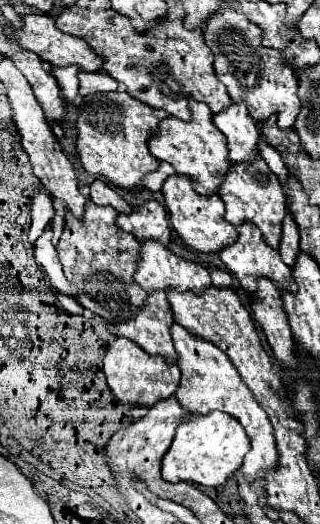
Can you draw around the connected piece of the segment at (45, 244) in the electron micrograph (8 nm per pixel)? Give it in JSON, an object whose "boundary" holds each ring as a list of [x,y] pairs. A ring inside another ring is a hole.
{"boundary":[[[45,229],[43,235],[35,241],[35,259],[37,259],[37,263],[45,269],[45,273],[47,273],[49,279],[53,281],[53,285],[55,285],[59,291],[63,291],[65,295],[71,297],[71,295],[77,293],[77,289],[65,279],[63,269],[61,269],[61,263],[59,263],[59,259],[57,259],[55,245],[51,243],[51,237],[53,237],[51,229]]]}

